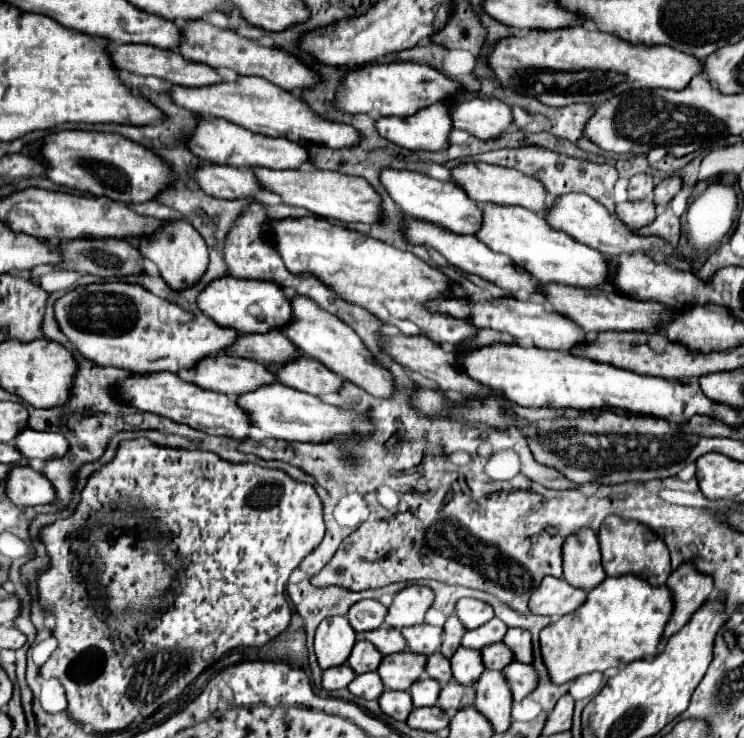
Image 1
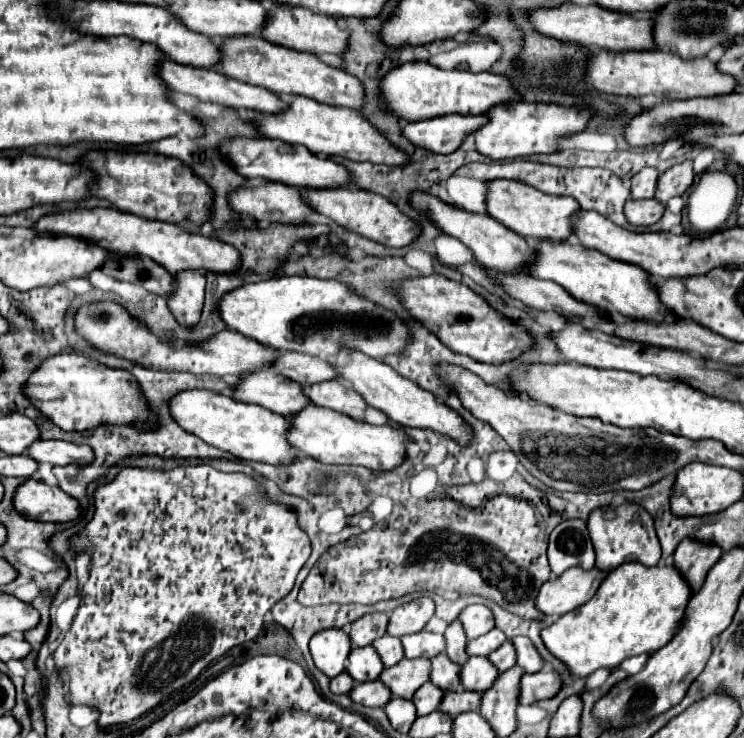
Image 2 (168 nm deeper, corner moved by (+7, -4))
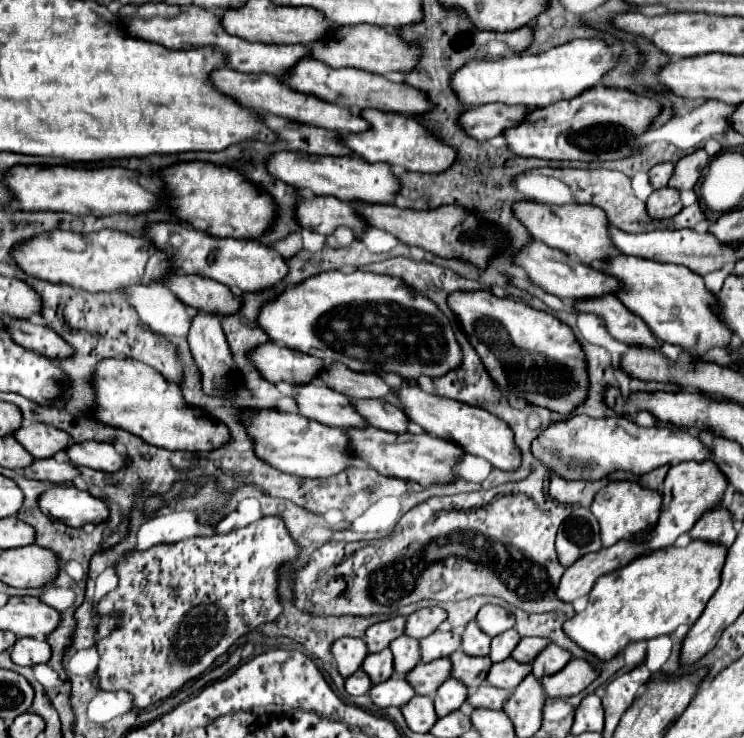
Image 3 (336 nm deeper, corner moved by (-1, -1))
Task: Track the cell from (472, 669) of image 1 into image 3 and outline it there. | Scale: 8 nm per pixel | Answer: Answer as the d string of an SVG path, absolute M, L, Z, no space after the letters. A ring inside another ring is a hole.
M506 658L504 662L492 664L492 670L488 670L486 682L496 688L504 688L512 692L522 682L522 678L530 672L532 672L530 664L520 664L514 658Z

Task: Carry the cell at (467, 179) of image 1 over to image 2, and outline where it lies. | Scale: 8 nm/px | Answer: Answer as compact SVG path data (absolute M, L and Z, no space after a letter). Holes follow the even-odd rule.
M498 179L488 183L488 199L486 199L488 215L516 231L526 239L550 239L550 241L566 241L572 235L572 217L580 211L580 205L572 197L552 197L540 193L538 189L530 189L520 181Z

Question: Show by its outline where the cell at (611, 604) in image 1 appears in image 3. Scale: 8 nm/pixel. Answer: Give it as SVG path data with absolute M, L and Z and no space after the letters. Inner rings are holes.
M692 540L688 546L644 554L594 584L588 606L564 622L564 634L602 662L618 656L630 642L672 634L678 626L692 626L720 586L726 548Z

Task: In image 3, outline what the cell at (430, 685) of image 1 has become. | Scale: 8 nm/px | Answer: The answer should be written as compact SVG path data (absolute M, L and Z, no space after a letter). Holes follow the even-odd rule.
M448 678L440 690L436 690L436 696L434 696L434 708L436 708L436 714L442 718L446 714L450 714L452 710L460 708L466 700L466 686L462 682L456 682L454 678Z

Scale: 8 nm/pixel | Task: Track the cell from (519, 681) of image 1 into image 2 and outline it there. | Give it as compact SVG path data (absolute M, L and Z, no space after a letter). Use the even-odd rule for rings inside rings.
M540 671L522 677L520 705L532 705L542 699L552 699L562 689L562 677L556 671Z

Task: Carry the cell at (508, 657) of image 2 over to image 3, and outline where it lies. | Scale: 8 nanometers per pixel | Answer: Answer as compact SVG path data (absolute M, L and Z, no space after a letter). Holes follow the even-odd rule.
M522 638L516 646L516 650L512 650L512 658L518 662L532 662L536 658L536 654L548 644L550 640L546 638Z

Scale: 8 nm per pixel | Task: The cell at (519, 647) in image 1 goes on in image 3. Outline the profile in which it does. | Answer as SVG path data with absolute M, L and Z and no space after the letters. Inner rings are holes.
M548 644L532 662L532 672L536 678L542 678L542 676L548 676L548 674L556 674L558 670L562 670L568 660L570 660L570 652L562 650L560 646L556 644Z

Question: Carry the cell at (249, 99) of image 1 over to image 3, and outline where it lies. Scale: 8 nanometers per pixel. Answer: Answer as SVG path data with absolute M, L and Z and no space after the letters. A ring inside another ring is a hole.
M364 110L362 118L370 122L370 128L364 132L348 132L340 134L340 142L348 146L354 154L364 156L368 162L386 162L392 168L402 170L414 170L414 172L440 172L446 170L456 160L456 150L450 146L444 146L434 136L426 132L426 128L416 122L412 116L396 114L396 112L382 112L382 110Z

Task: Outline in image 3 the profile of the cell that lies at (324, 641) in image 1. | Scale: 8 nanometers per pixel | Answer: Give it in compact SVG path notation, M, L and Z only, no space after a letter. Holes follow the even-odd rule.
M338 638L332 644L332 656L336 660L338 672L344 678L348 678L350 674L354 674L360 668L366 654L368 654L366 644L360 638Z

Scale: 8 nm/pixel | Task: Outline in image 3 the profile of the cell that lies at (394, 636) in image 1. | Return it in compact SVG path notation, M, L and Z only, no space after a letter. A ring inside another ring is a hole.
M402 634L400 638L396 638L390 644L390 650L394 654L394 670L404 676L406 672L410 672L418 662L420 662L420 646L418 640Z

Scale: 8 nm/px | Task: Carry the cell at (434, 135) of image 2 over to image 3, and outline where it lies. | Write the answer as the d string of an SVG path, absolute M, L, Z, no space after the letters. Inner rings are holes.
M484 104L468 108L464 114L460 114L460 128L474 140L490 140L498 136L504 128L520 124L528 110L528 106L504 104Z

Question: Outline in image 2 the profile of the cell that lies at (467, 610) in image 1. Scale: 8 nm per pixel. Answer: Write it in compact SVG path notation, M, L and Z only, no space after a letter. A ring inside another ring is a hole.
M470 605L460 613L460 623L464 625L466 637L468 639L476 639L488 631L492 631L496 627L492 611L484 605Z

